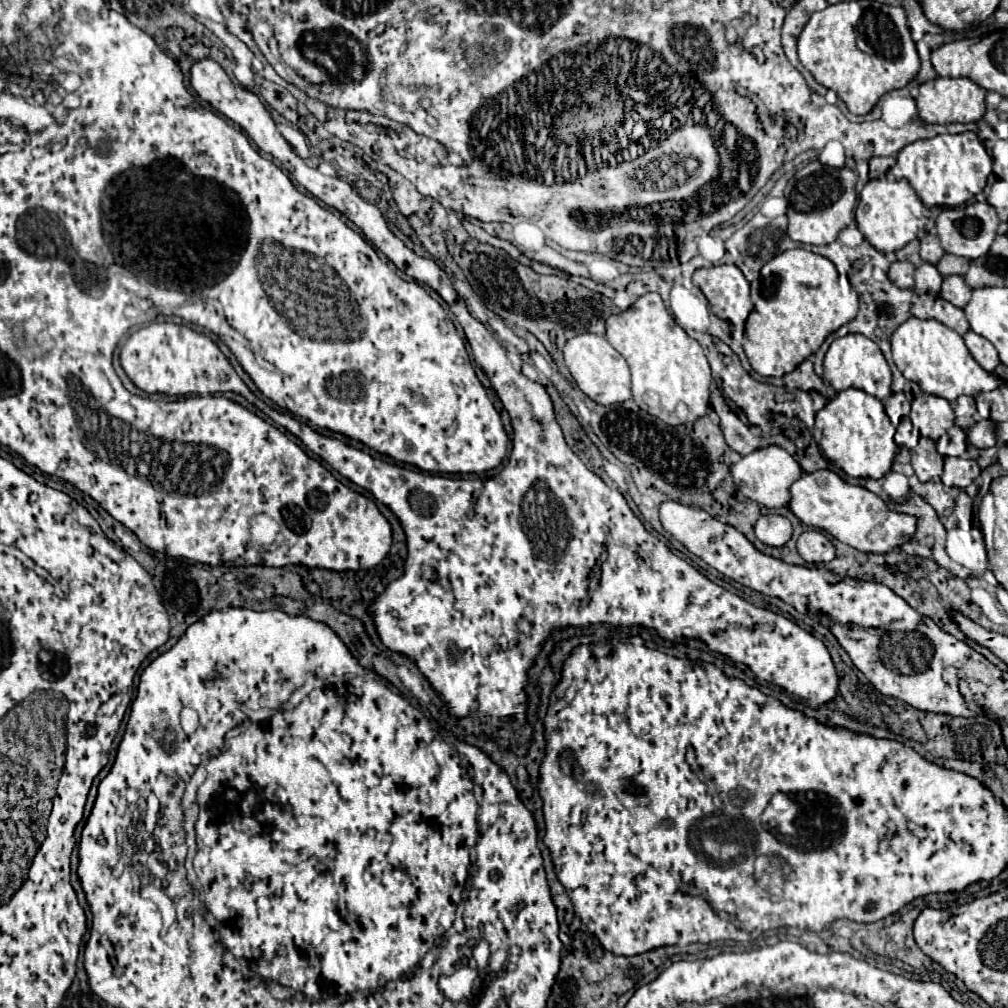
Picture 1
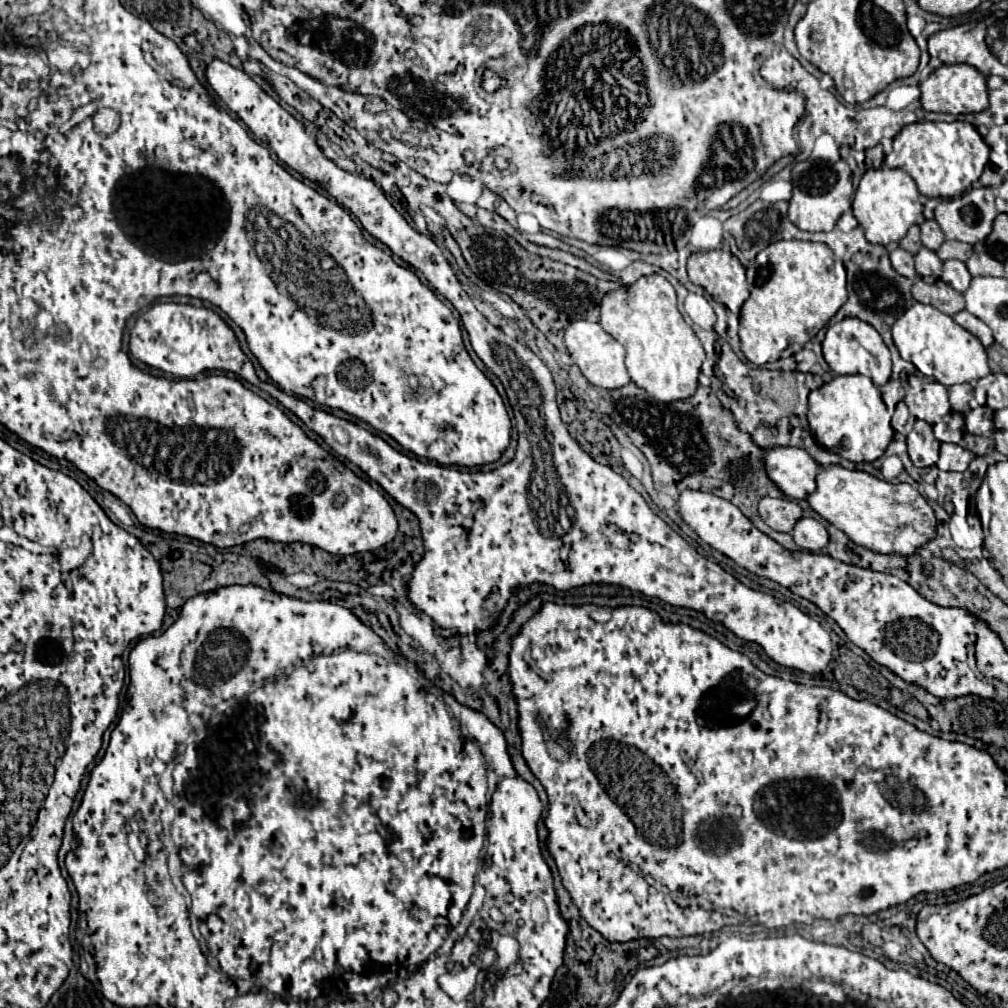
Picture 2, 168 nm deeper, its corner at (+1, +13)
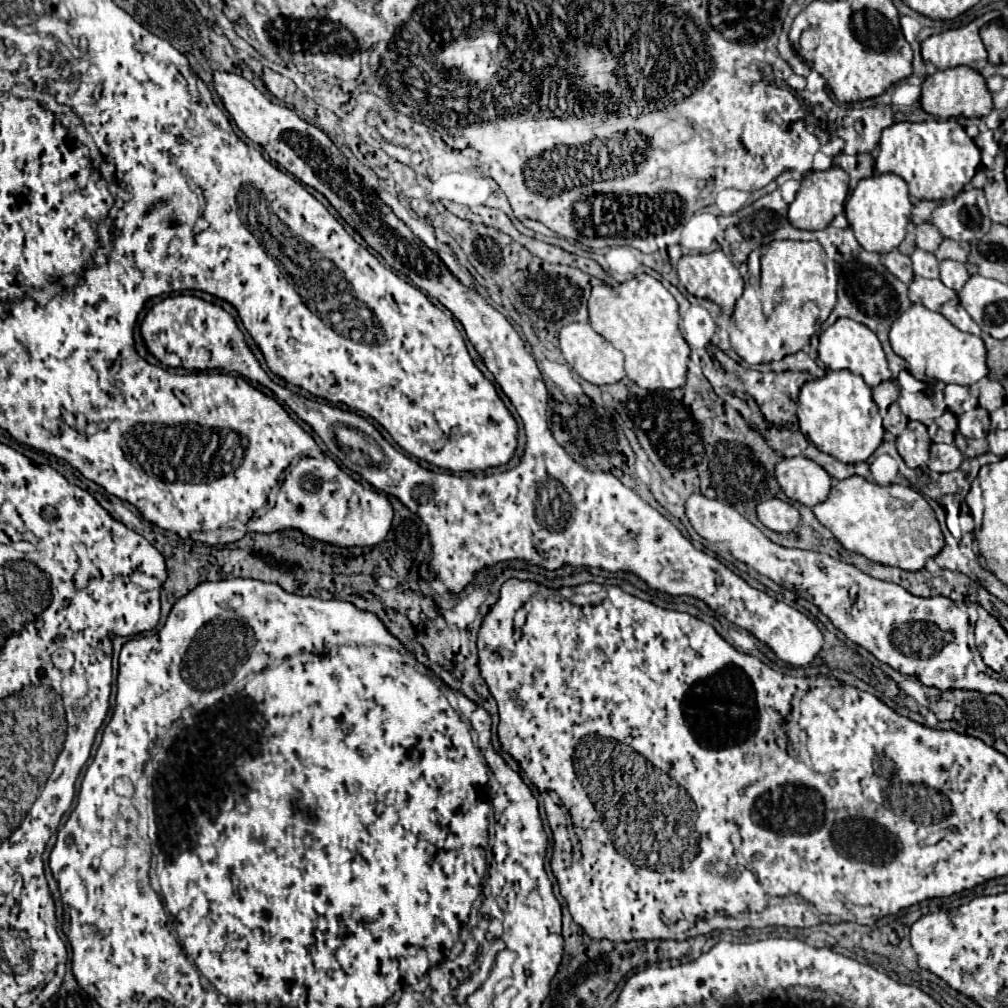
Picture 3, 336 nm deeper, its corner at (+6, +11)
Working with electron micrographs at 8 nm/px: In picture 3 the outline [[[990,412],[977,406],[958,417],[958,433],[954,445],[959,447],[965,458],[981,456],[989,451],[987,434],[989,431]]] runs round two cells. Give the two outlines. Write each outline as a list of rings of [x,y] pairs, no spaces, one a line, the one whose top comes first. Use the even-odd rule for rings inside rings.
[[[981,406],[965,412],[965,414],[958,417],[958,433],[971,439],[986,438],[990,429],[989,414],[990,412],[987,412]]]
[[[956,433],[956,437],[954,437],[954,445],[959,447],[966,459],[974,456],[981,456],[989,451],[986,438],[971,439],[962,436],[960,433]]]

